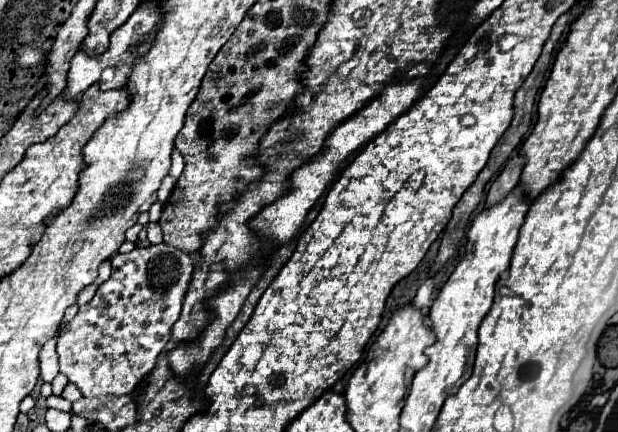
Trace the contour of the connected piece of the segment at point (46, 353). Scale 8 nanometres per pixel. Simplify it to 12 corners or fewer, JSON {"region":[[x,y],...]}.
{"region":[[55,339],[39,355],[39,377],[47,383],[59,373]]}

